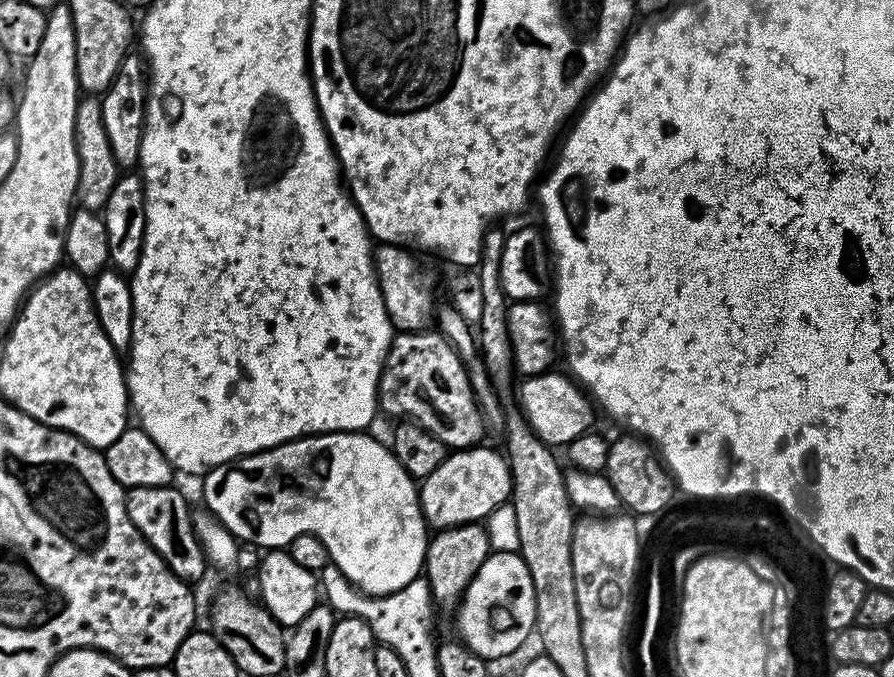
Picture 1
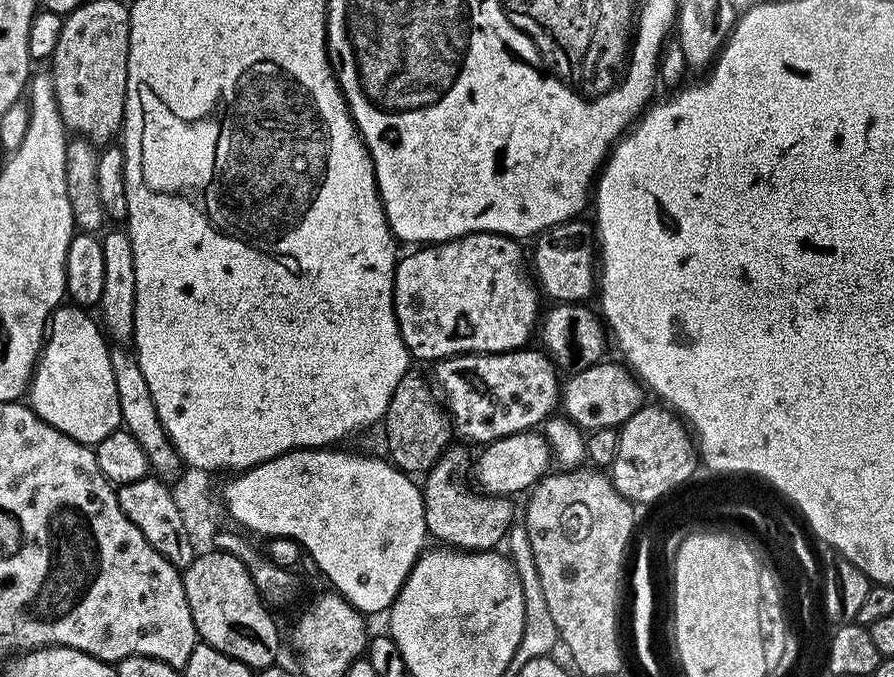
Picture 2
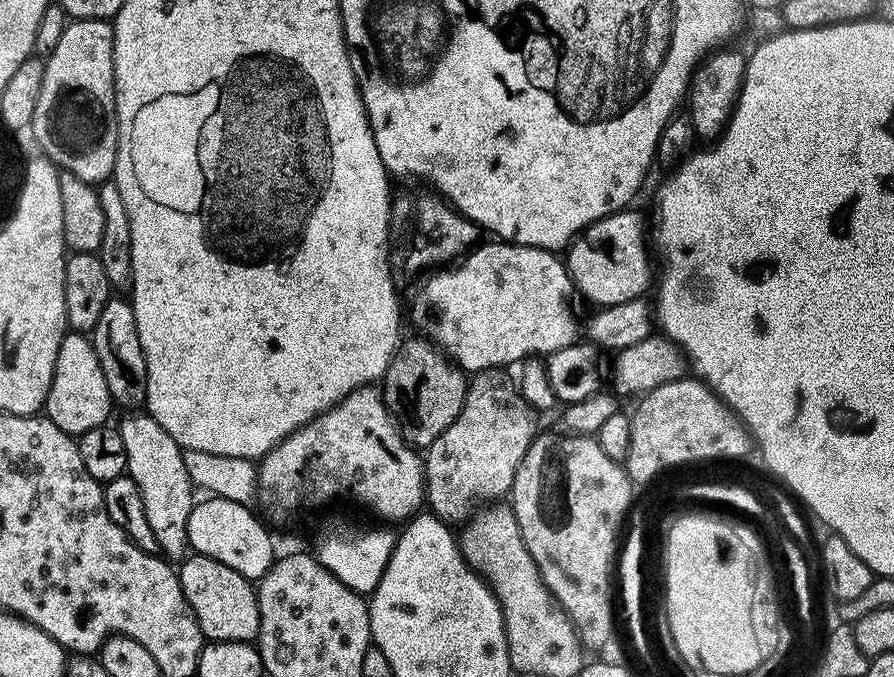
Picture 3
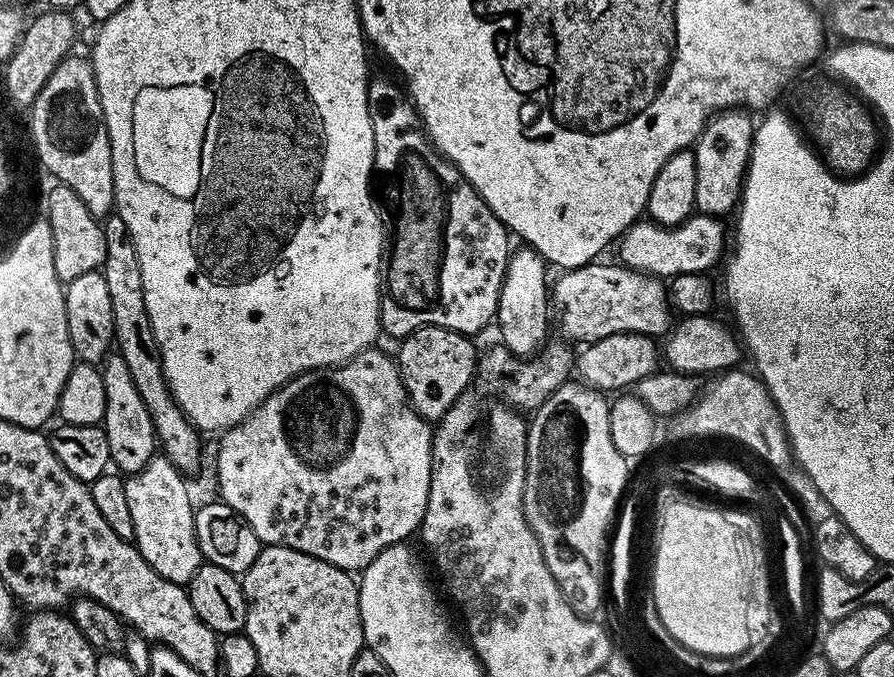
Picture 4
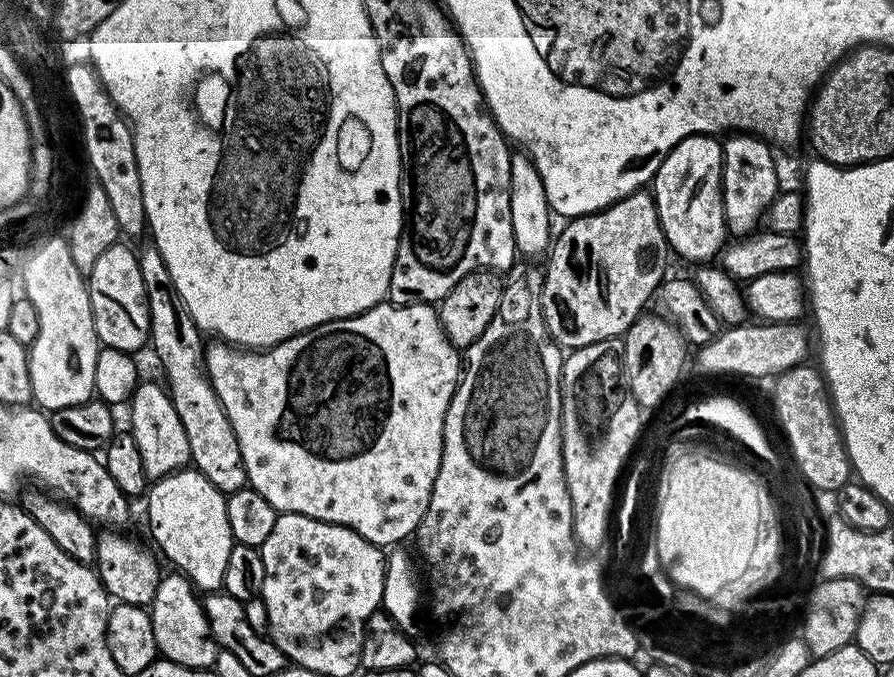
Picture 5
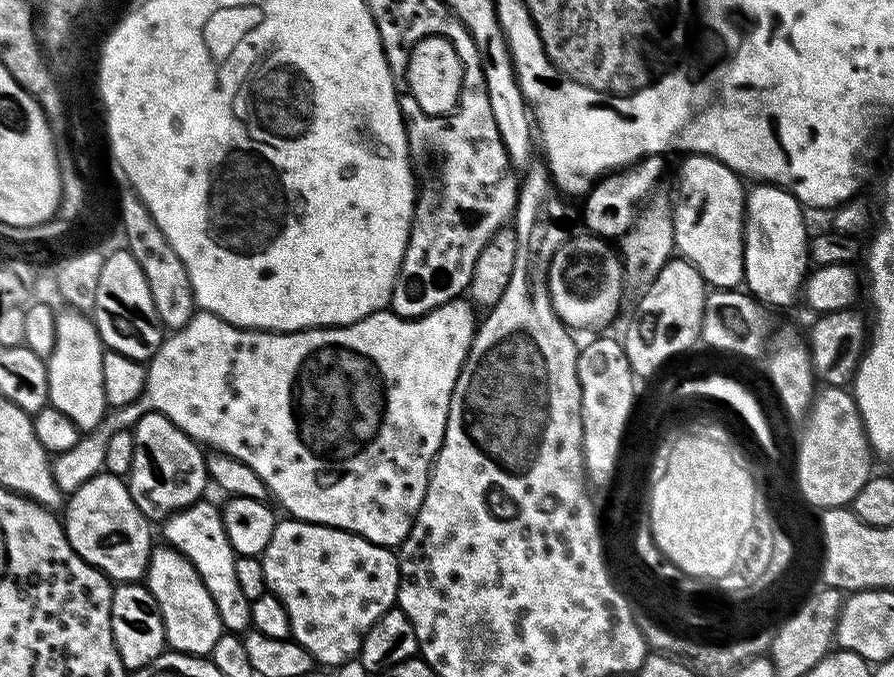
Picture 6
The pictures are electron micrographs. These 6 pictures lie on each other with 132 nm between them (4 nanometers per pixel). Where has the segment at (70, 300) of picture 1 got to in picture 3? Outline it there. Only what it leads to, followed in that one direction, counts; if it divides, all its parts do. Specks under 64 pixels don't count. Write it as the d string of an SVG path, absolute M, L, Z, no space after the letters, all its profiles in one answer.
M69 331L58 350L54 378L46 401L47 419L64 432L79 434L100 424L108 424L112 408L114 401L108 392L106 378L102 378L102 366L98 366L98 354L91 339L79 332Z

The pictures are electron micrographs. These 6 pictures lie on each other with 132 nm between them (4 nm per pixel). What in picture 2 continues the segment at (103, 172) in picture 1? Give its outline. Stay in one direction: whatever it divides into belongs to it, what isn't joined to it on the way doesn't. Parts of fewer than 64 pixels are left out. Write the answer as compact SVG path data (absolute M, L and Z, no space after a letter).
M83 138L69 139L66 146L66 186L70 194L72 217L79 229L66 250L66 296L71 303L92 310L99 305L106 283L106 261L102 254L101 237L88 233L99 233L105 227L104 220L106 221L102 193L98 188L98 152L92 141Z

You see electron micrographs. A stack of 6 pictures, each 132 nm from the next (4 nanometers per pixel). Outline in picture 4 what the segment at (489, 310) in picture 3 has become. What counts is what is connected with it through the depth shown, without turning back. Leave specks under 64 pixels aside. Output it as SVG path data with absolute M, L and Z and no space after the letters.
M619 262L599 263L561 271L556 285L551 285L550 308L555 323L556 320L560 323L559 335L572 342L581 340L584 346L593 344L595 340L610 338L610 334L627 332L653 338L667 337L674 327L674 309L665 281L659 276L634 272Z

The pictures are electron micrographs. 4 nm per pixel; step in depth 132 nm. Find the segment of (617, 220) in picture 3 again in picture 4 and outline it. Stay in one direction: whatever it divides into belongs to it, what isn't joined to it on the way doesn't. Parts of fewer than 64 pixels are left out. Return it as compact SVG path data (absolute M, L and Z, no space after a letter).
M693 214L684 223L671 226L658 224L651 218L641 218L619 237L619 263L645 276L661 278L707 273L712 270L708 268L714 267L720 259L720 263L725 259L724 223L723 219L703 214Z

